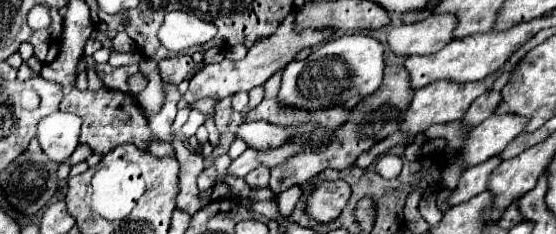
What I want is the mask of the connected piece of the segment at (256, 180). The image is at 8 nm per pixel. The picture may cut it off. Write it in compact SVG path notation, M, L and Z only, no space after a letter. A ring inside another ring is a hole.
M260 166L260 168L254 168L246 178L250 188L266 188L268 182L270 182L270 170L266 166Z

